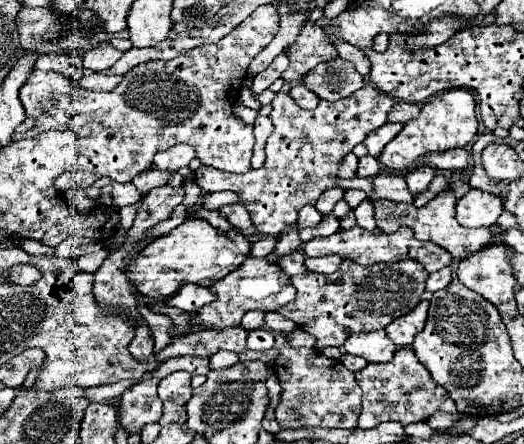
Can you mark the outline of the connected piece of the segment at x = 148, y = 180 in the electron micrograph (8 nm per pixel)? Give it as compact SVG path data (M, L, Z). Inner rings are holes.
M150 167L142 175L138 175L132 183L138 187L140 193L148 193L148 191L152 191L158 185L166 185L168 183L168 177L171 176L172 174L168 171L156 171L156 169Z

